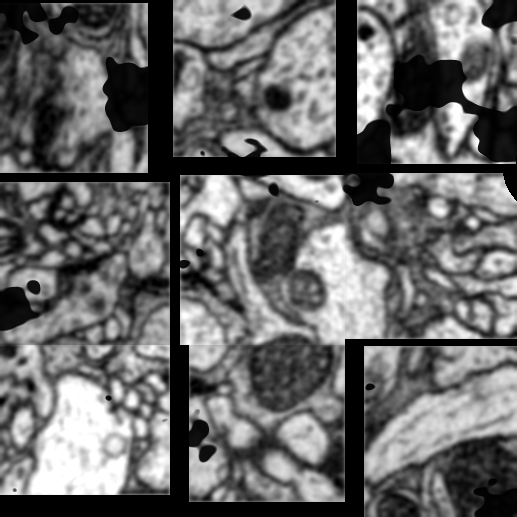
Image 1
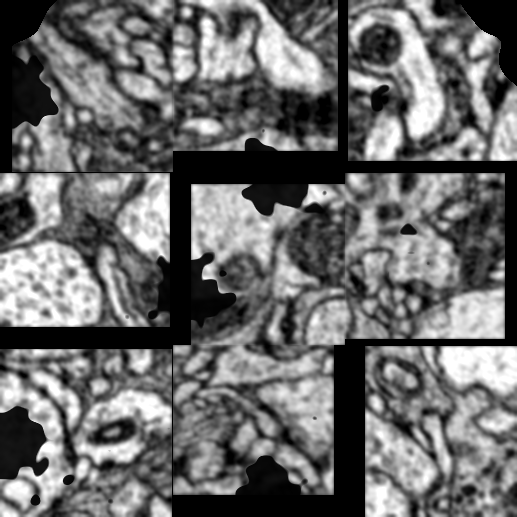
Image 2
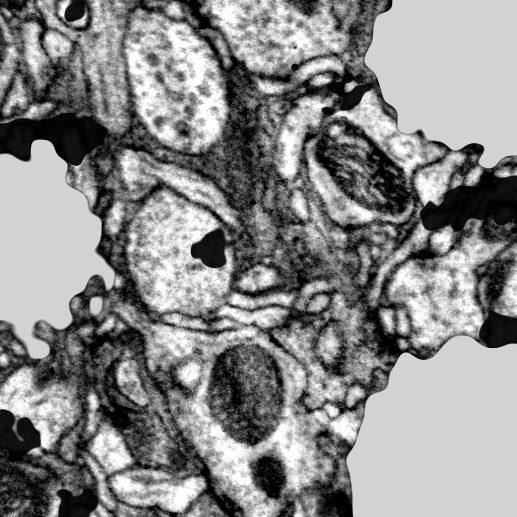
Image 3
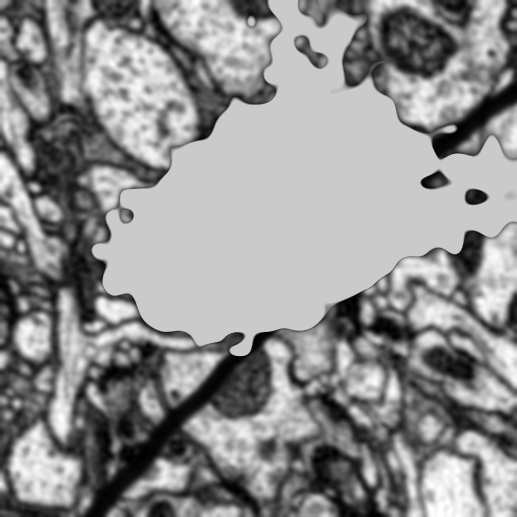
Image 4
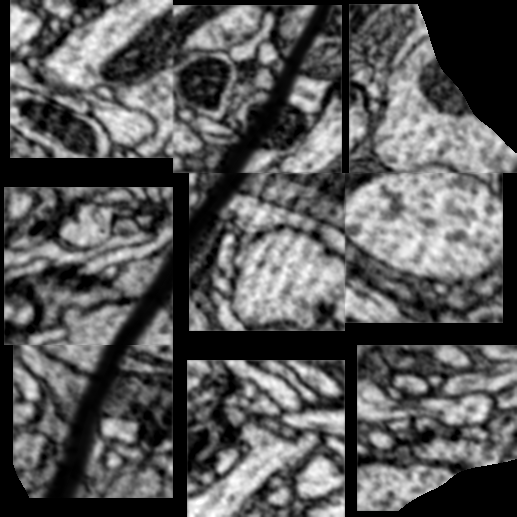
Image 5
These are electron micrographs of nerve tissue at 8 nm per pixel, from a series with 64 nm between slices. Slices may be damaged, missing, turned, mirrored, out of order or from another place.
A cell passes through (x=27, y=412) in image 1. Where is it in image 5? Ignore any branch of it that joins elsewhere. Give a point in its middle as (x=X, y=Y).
(x=75, y=104)

